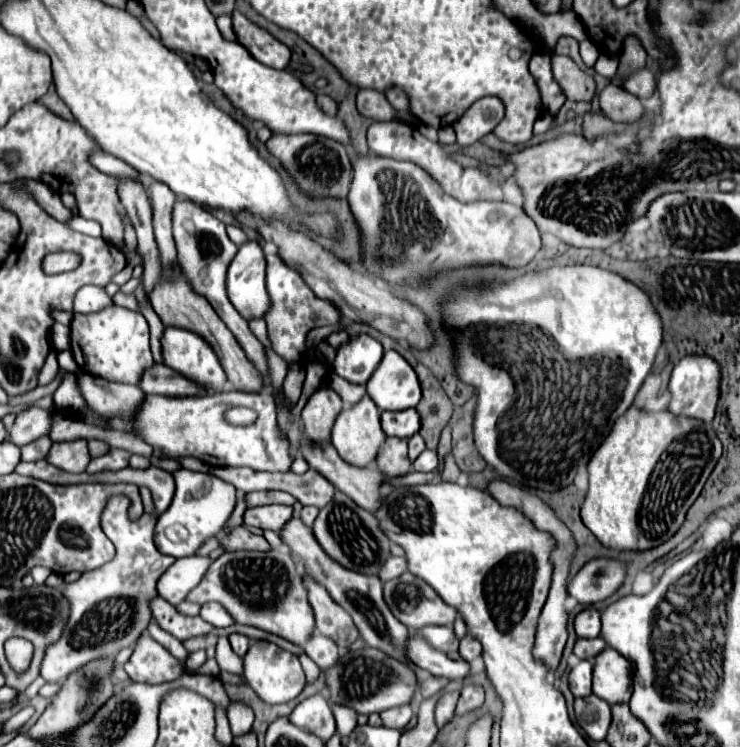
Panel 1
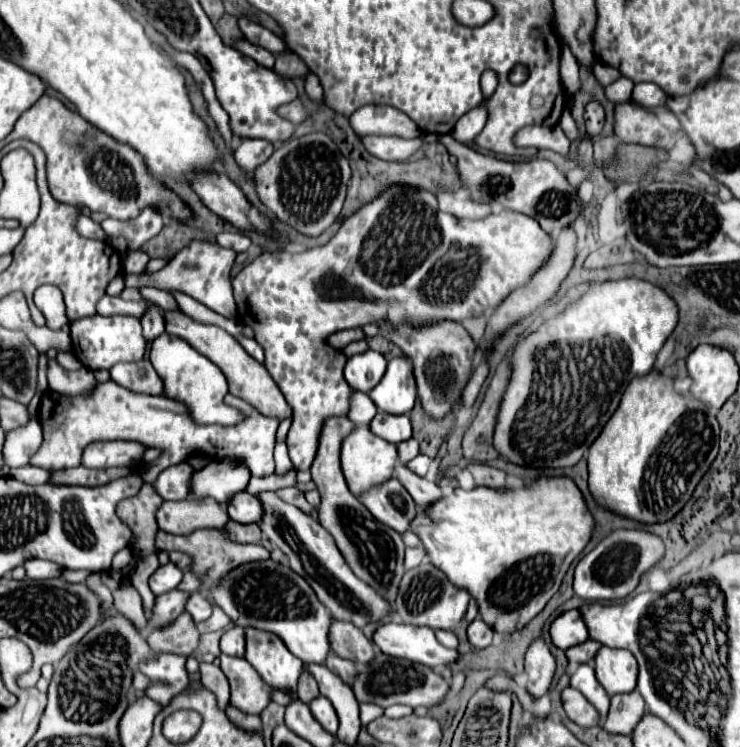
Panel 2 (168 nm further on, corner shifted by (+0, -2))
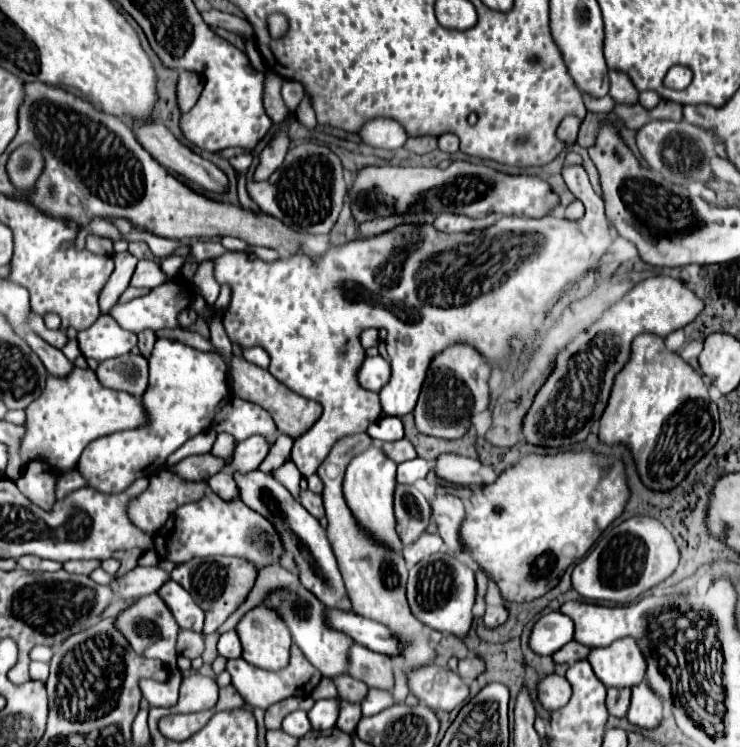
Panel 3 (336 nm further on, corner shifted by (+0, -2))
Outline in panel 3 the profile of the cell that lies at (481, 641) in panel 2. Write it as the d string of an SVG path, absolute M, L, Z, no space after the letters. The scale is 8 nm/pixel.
M488 605L484 613L484 623L488 627L498 627L508 619L508 609L504 605Z

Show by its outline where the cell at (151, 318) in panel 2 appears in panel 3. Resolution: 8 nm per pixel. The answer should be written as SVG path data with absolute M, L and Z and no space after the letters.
M142 331L142 333L138 333L138 349L140 349L140 355L142 357L150 357L150 353L152 353L152 347L154 347L154 343L156 343L156 337L154 337L154 331Z

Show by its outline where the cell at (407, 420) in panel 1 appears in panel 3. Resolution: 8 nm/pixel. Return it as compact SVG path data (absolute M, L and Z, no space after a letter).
M380 417L368 427L368 435L376 441L398 441L404 437L404 427L398 417Z

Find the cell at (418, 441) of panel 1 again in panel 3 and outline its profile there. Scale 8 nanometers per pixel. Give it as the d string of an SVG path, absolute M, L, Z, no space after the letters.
M408 439L382 443L380 449L384 449L384 455L388 455L388 459L392 459L394 463L404 463L404 461L416 457L416 451L414 451L414 447L412 447L412 443Z

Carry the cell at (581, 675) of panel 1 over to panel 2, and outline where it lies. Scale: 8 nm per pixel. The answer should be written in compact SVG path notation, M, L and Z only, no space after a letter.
M582 663L578 667L578 671L570 677L570 687L578 689L592 705L596 705L596 709L602 715L602 721L608 713L608 705L610 705L610 697L606 695L606 691L602 689L602 685L596 681L594 677L594 667L590 663Z

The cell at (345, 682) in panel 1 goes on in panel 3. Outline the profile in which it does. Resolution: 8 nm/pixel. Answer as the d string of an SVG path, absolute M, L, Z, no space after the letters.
M426 665L410 671L408 683L410 691L434 711L452 711L470 695L470 689L460 675L440 665Z

